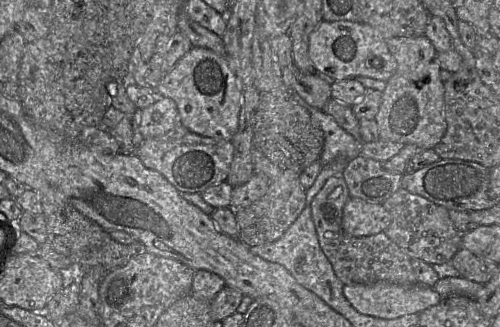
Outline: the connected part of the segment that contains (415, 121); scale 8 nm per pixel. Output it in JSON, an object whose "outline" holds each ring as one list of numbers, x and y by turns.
{"outline":[[425,36,392,37,386,39,389,51,397,62,395,73,386,81,382,91,382,100,375,117,380,139,399,142,404,145,415,144,424,149,433,149,446,133,444,82,440,78,440,65,437,60,437,51,431,41]]}

